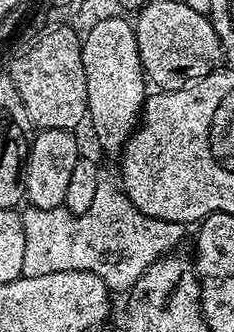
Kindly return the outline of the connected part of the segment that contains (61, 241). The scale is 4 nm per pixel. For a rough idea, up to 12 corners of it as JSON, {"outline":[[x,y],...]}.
{"outline":[[117,174],[97,197],[22,212],[22,276],[88,271],[129,292],[188,232],[144,215]]}

